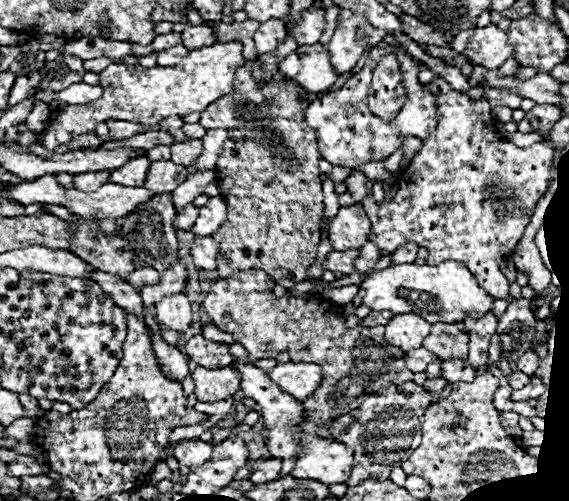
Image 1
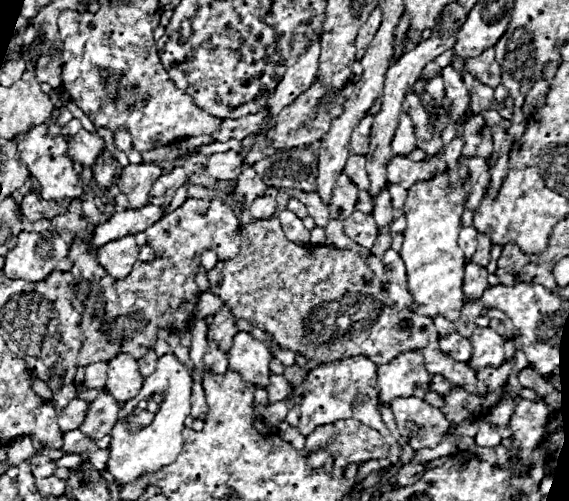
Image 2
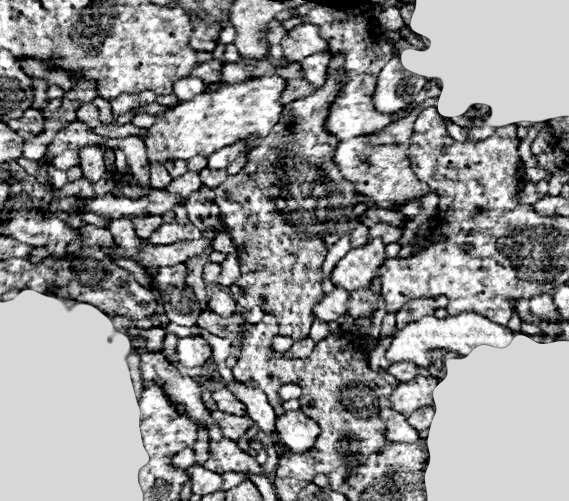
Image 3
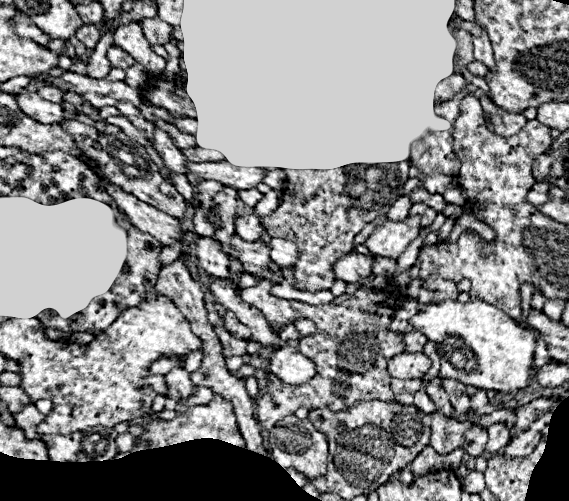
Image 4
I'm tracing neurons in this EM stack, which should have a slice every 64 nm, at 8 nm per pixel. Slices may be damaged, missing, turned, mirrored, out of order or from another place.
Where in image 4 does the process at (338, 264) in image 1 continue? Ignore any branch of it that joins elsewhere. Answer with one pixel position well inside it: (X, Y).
(355, 267)

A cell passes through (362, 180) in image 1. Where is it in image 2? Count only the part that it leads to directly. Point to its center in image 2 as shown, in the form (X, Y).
(278, 388)

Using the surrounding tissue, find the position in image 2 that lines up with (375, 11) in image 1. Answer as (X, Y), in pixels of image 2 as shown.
(430, 450)

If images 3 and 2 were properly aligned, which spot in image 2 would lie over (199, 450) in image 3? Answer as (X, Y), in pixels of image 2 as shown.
(125, 147)

